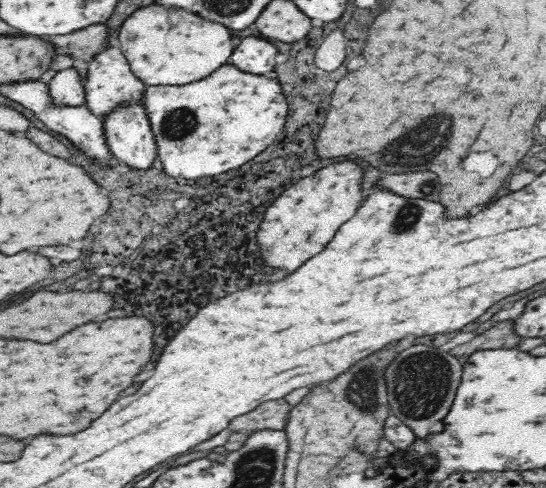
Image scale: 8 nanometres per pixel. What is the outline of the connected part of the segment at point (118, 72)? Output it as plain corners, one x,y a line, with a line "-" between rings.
114,44
101,51
88,62
87,75
82,79
84,87
84,106
91,115
104,119
109,117
117,107
127,107
131,103
141,103
145,97
146,85
131,71
131,66
121,51

